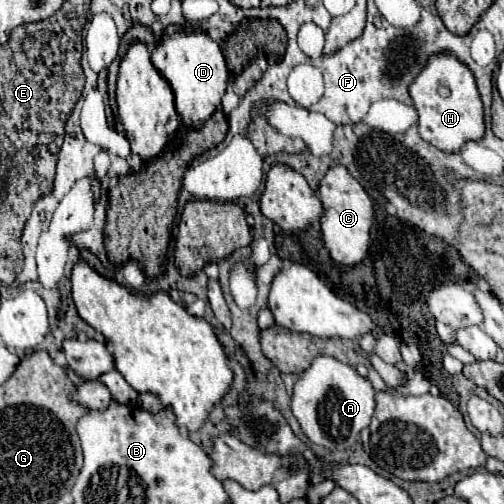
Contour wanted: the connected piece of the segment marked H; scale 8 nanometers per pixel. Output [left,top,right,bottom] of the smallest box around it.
[409,53,485,153]

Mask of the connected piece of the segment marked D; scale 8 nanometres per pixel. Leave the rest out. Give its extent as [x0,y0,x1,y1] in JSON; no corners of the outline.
[151,31,229,129]

